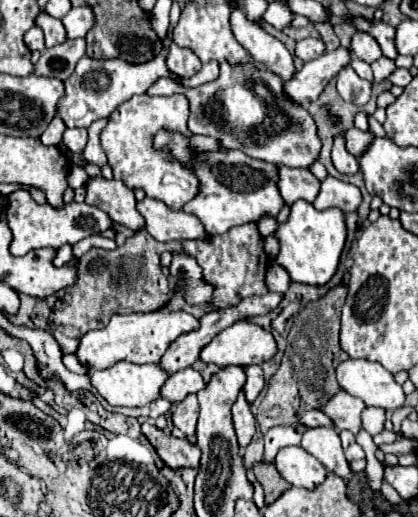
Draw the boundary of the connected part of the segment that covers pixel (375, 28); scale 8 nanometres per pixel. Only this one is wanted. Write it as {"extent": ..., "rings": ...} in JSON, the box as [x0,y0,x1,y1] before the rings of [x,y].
{"extent":[332,16,398,58],"rings":[[[336,16],[332,18],[332,26],[338,26],[338,24],[352,24],[356,30],[360,32],[366,32],[370,34],[382,48],[382,54],[388,56],[388,58],[396,58],[398,52],[394,48],[394,26],[382,22],[382,20],[374,20],[374,18],[366,18],[366,16]]]}

